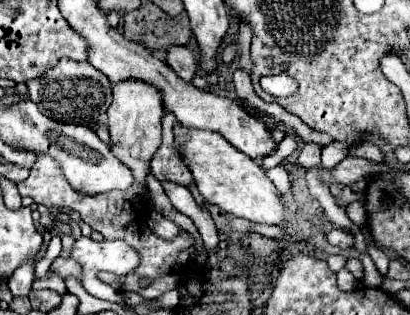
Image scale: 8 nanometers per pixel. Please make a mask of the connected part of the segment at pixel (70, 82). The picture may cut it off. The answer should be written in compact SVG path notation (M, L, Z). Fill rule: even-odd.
M60 59L50 71L42 77L32 79L28 85L28 97L38 105L38 109L60 123L76 123L76 125L94 125L104 115L112 103L112 85L98 69L90 63L80 63L72 59Z

